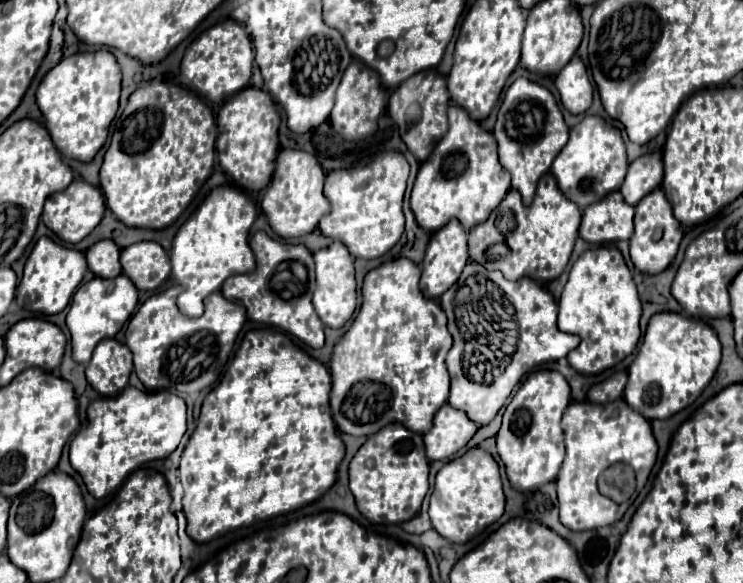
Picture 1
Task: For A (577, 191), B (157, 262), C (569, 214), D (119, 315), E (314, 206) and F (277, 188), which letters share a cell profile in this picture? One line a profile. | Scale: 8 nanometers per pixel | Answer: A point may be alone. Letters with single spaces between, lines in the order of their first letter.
A
B
C
D
E F

